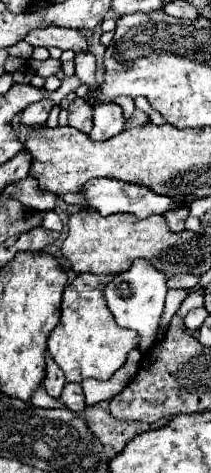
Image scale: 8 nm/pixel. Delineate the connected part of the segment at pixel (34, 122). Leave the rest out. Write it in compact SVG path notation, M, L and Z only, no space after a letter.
M38 101L28 105L22 113L20 113L20 123L26 127L38 127L38 125L46 125L48 119L48 111L54 103L52 101Z

